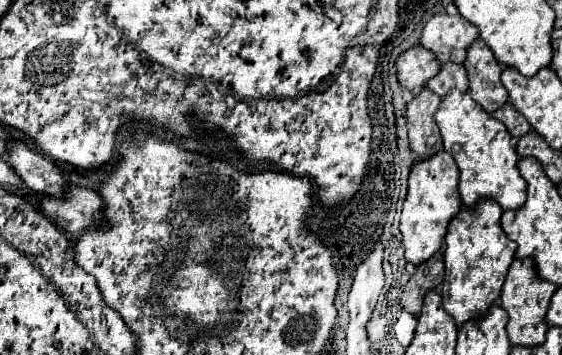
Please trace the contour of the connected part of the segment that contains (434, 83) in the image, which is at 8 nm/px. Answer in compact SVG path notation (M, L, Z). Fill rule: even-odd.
M443 63L439 73L427 81L427 87L437 93L437 95L447 95L451 89L459 89L459 91L467 91L469 89L469 81L467 81L467 73L463 69L463 65L459 63Z

